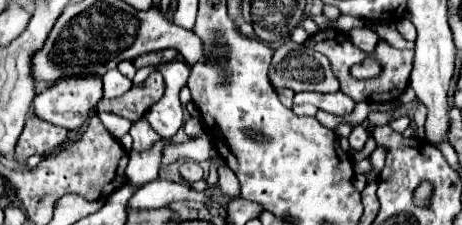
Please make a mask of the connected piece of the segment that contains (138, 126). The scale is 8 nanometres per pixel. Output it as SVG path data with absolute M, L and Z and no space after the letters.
M141 118L139 122L135 122L131 126L129 134L133 136L133 150L147 150L153 142L159 140L159 136L149 128L149 122L145 118Z

